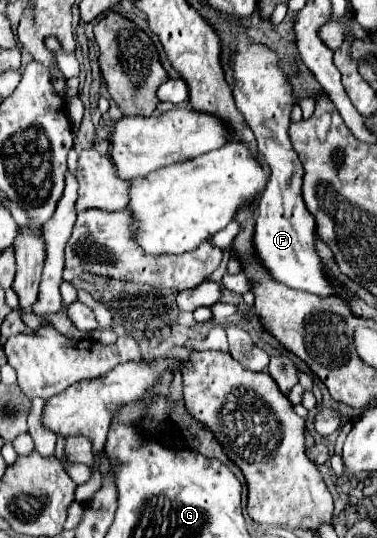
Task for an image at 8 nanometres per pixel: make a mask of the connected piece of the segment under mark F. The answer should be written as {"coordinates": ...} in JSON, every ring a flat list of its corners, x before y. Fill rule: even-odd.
{"coordinates":[[241,36,239,42,243,44,237,44,237,52,231,58,235,72,235,104,257,138,259,154,263,156,261,160,271,168,267,188,259,200,259,216,253,236,255,252,259,256,259,262,263,262,263,266,275,280,295,290,329,296,335,290,333,286,329,286,331,282,325,278,323,262,313,246,315,218,309,214,301,198,301,180,305,170,289,140,289,114,293,108,291,84,277,66,277,54,273,50,247,44,245,36]]}

